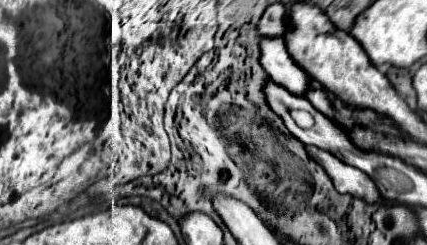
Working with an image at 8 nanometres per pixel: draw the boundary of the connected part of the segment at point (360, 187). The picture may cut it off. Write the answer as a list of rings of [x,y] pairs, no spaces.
[[[308,147],[308,151],[314,159],[318,159],[326,167],[326,171],[330,171],[330,177],[334,179],[334,185],[338,187],[338,191],[360,195],[368,203],[382,201],[382,197],[378,195],[378,189],[374,187],[374,181],[366,173],[342,163],[340,159],[336,159],[334,155],[330,155],[318,147]]]

